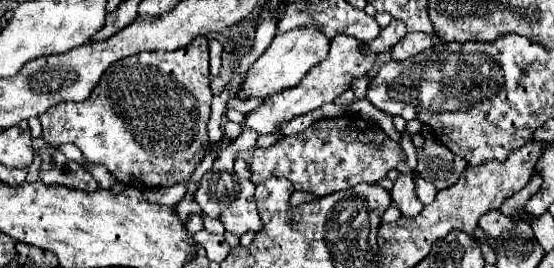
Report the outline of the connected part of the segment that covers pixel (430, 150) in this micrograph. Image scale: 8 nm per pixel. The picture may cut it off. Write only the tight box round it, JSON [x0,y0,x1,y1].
[417,137,467,189]

